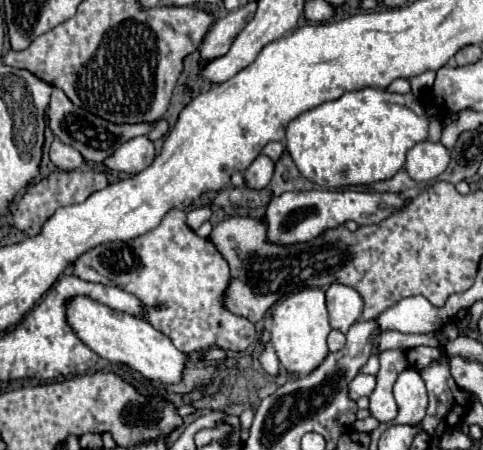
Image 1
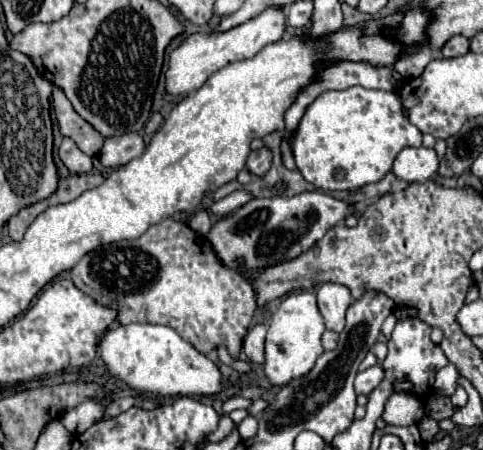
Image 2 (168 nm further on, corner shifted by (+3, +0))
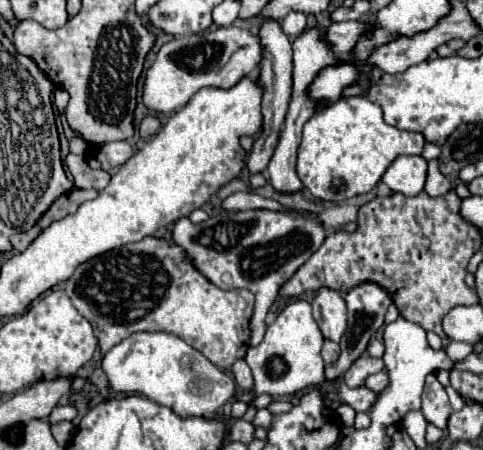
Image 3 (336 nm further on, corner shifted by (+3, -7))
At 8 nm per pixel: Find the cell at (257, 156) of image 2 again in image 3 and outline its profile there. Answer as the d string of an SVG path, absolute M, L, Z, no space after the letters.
M269 21L261 27L259 31L261 37L261 45L263 45L263 61L261 61L261 71L259 71L259 83L265 87L263 93L263 129L259 139L253 145L253 151L249 155L247 161L247 169L249 173L263 173L273 157L273 151L277 147L277 139L279 139L279 131L283 125L283 119L287 115L287 107L291 101L291 43L287 39L287 35L281 31L279 21Z

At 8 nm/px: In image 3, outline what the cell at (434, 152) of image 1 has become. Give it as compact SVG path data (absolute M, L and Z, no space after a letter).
M401 155L391 163L381 181L387 183L387 187L395 193L419 195L425 187L425 179L427 179L427 161L421 155L417 157Z

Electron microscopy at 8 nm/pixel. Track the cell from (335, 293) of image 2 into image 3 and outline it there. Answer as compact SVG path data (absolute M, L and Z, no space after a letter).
M319 289L313 299L313 317L325 339L339 341L347 327L347 307L339 291Z

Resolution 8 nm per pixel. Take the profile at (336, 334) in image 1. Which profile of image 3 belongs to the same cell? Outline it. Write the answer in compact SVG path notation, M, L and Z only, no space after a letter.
M325 341L321 355L323 355L325 363L331 363L331 361L335 361L335 359L339 357L339 343L335 343L335 341Z

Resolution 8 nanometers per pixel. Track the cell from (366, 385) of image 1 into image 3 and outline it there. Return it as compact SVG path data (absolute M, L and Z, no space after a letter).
M379 371L379 373L369 375L369 377L365 379L365 387L371 389L371 391L375 391L375 393L383 391L387 383L389 383L389 379L387 379L387 373L385 373L385 371Z

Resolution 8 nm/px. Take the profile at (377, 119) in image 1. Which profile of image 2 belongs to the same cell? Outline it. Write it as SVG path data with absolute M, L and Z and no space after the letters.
M353 86L319 96L291 136L291 148L299 172L313 186L321 190L355 190L379 182L405 146L421 146L421 136L419 128L405 120L395 92Z

